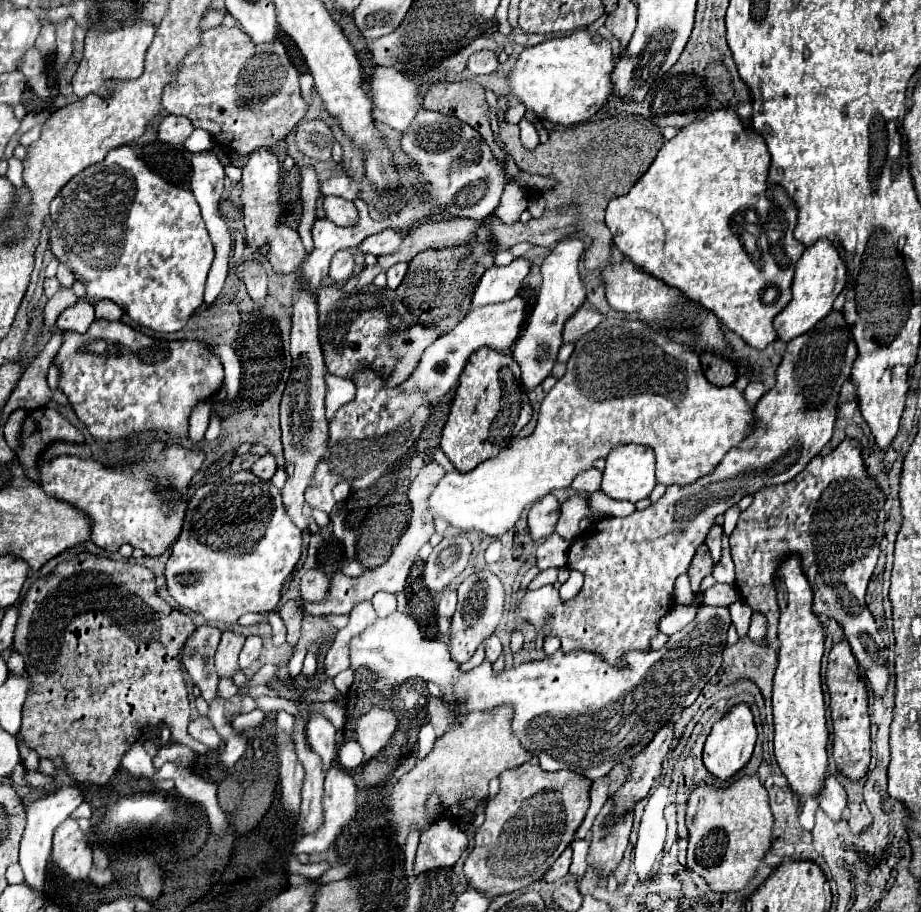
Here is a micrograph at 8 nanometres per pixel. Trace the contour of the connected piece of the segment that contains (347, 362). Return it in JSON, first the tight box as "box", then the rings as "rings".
{"box":[318,284,438,386],"rings":[[[326,284],[324,290],[318,292],[318,312],[320,342],[328,372],[348,380],[354,378],[354,370],[364,362],[384,378],[386,386],[398,386],[410,376],[410,370],[414,370],[422,356],[422,350],[438,338],[436,330],[414,322],[392,290],[376,288],[374,284],[354,292],[344,292],[338,284]]]}

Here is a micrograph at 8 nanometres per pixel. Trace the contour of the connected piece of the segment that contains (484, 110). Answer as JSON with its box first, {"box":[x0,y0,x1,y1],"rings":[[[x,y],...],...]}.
{"box":[424,80,504,162],"rings":[[[474,80],[462,82],[436,82],[424,94],[424,110],[434,110],[440,114],[452,114],[466,124],[474,126],[488,146],[494,150],[494,156],[504,162],[504,152],[494,144],[494,134],[488,118],[488,102],[484,96],[484,86]]]}

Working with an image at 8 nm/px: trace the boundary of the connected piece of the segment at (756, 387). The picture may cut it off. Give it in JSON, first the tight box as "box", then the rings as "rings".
{"box":[744,380,765,405],"rings":[[[757,380],[749,383],[750,386],[748,386],[744,393],[745,393],[745,399],[750,405],[755,405],[757,401],[765,394],[765,387],[764,384]]]}

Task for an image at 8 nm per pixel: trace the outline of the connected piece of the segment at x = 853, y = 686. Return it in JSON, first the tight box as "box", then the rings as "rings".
{"box":[826,642,870,780],"rings":[[[838,642],[830,650],[828,656],[828,670],[826,670],[826,684],[830,692],[830,716],[834,728],[834,750],[832,756],[836,760],[838,772],[850,780],[860,780],[868,772],[870,764],[870,716],[868,716],[868,692],[866,684],[860,678],[860,670],[856,658],[850,650],[850,644]]]}

